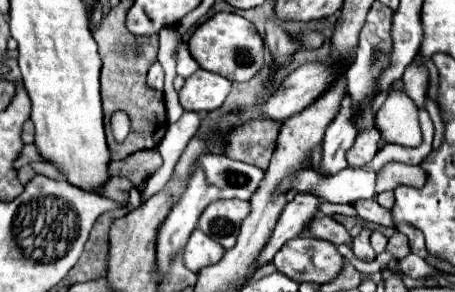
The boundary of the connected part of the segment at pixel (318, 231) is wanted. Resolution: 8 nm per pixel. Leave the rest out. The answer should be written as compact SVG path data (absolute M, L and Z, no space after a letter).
M314 217L312 219L312 237L320 237L326 239L334 245L348 245L352 247L352 235L348 233L348 229L344 229L344 225L336 223L332 217Z

